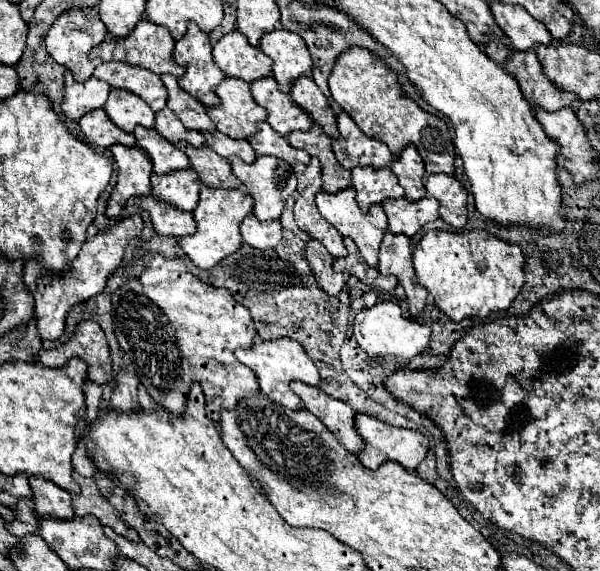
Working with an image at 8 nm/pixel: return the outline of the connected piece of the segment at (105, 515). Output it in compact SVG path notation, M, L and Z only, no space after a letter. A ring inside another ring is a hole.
M74 473L74 481L76 481L76 483L80 485L80 489L82 489L82 493L72 499L72 507L74 507L74 513L76 513L78 517L94 515L94 517L100 519L102 525L112 527L118 535L140 543L140 537L136 535L136 531L132 531L132 527L128 527L128 525L120 519L118 511L108 503L108 499L104 499L104 495L100 495L94 479L86 479L86 477Z

